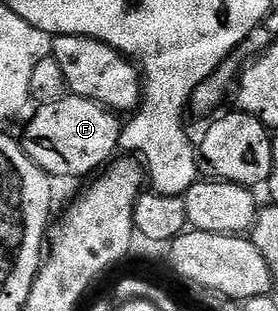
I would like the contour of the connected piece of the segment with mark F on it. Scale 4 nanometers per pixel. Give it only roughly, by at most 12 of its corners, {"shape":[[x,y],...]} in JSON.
{"shape":[[68,94],[21,135],[52,178],[90,177],[120,151],[120,117]]}

